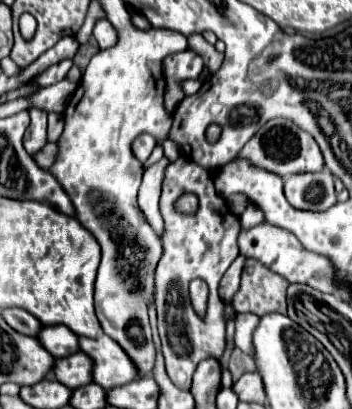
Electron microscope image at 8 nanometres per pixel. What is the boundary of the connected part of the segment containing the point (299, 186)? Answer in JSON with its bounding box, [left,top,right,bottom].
[284,171,336,211]

